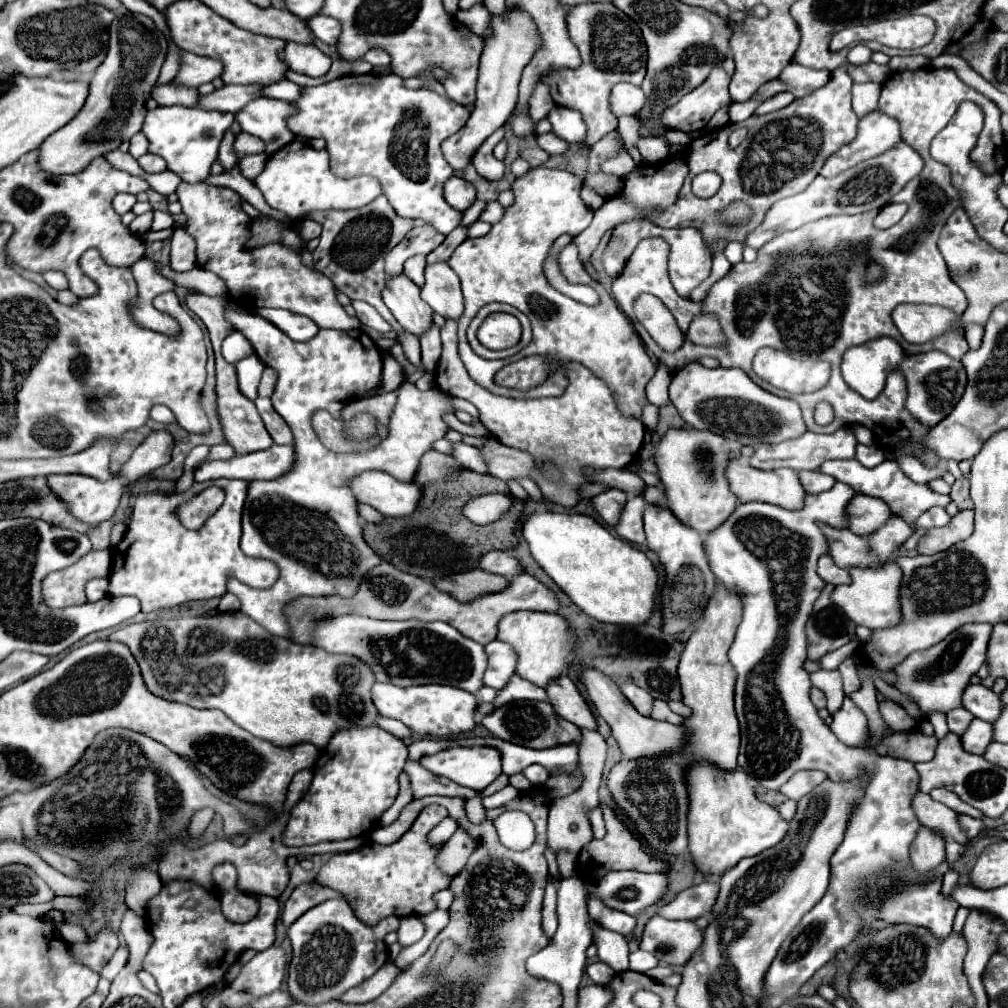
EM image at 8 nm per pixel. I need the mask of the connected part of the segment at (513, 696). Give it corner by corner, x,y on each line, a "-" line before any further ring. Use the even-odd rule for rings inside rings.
512,676
512,682
508,682
508,686
498,692
494,704
502,706
514,700
546,700
546,690
520,676

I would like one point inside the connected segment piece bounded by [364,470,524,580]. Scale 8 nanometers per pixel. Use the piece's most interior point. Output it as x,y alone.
420,545

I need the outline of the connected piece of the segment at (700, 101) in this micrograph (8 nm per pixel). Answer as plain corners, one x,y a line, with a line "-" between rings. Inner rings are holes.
716,66
704,84
682,96
682,100
674,106
668,106
660,114
658,122
670,130
682,132
706,128
706,124
720,106
732,104
728,94
728,82
730,76
720,66

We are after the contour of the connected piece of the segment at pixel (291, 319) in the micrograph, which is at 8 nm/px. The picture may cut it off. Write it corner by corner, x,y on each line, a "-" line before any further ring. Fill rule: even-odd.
260,308
258,312
260,312
260,316
270,320
272,324
276,324
286,336
290,336
292,340
298,340
298,342
314,338
320,330
314,320
310,320
308,316
302,316
302,314
294,314
294,312
280,310
280,308

